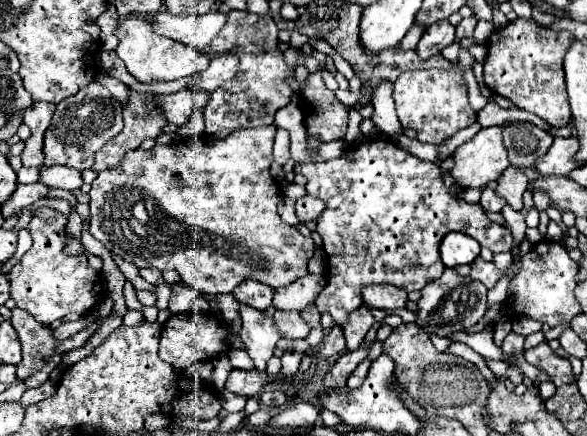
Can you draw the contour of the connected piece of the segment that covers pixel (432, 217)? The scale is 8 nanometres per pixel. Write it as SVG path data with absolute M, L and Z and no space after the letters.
M369 140L359 146L351 146L339 158L323 162L295 164L295 174L307 178L307 194L325 200L325 210L317 220L317 232L323 238L323 250L327 254L327 286L317 296L317 310L327 312L335 326L343 326L349 314L357 310L361 302L363 286L391 284L407 292L421 290L427 282L440 278L445 270L439 247L445 234L463 232L475 238L481 246L491 248L494 254L511 250L513 237L505 226L489 222L483 208L469 204L463 198L451 196L449 188L441 180L441 170L433 162L423 162L407 150L399 148L393 140Z

